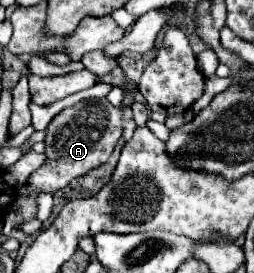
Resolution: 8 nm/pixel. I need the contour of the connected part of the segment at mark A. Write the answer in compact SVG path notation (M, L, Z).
M90 98L88 102L78 102L76 106L62 110L52 118L46 128L46 162L28 178L28 182L16 188L16 196L30 196L34 192L54 194L70 184L72 178L88 174L92 168L102 166L118 138L122 136L122 108L114 108L106 98Z

